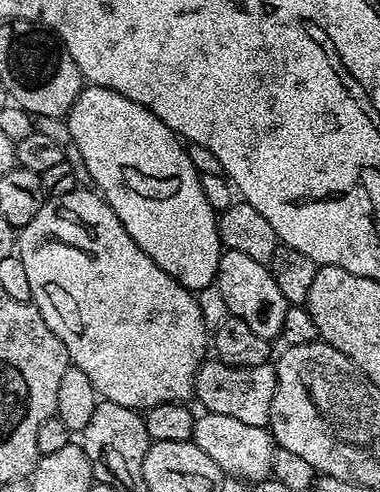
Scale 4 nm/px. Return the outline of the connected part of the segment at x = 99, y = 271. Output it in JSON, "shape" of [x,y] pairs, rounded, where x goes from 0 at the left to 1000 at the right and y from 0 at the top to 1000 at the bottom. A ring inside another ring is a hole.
{"shape":[[[197,386],[166,398],[134,398],[105,419],[95,443],[74,451],[45,474],[42,516],[53,533],[63,533],[63,549],[74,557],[74,573],[84,581],[84,616],[105,630],[116,654],[168,695],[179,711],[192,746],[221,752],[232,768],[242,768],[242,785],[258,795],[261,807],[305,817],[316,825],[337,825],[355,833],[392,833],[413,821],[463,821],[497,815],[516,789],[521,746],[547,724],[547,667],[532,644],[532,626],[511,612],[513,596],[487,585],[471,569],[442,559],[387,512],[376,508],[337,476],[337,467],[316,451],[316,443],[289,425],[287,415],[268,404],[255,388],[216,390]]]}

